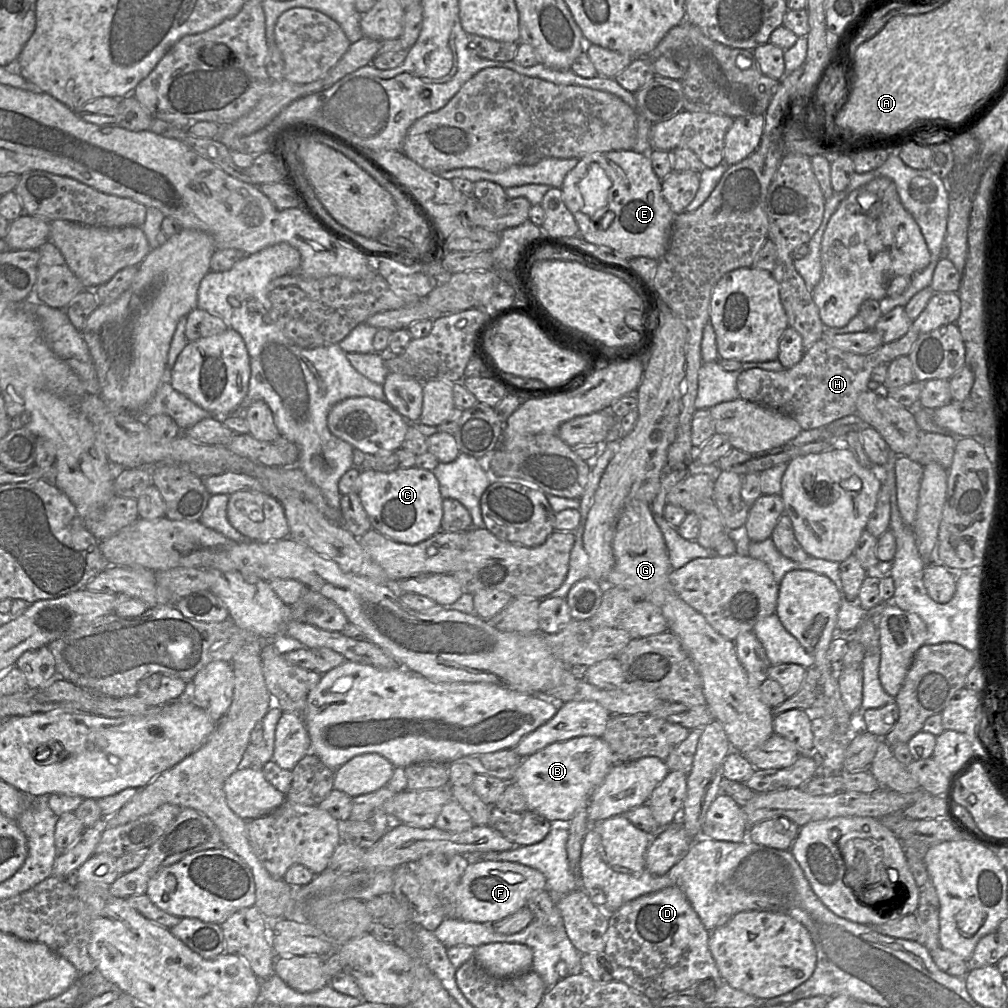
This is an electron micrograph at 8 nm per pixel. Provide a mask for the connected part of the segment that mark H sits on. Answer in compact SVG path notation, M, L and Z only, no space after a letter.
M934 293L901 338L867 354L841 351L820 339L805 351L802 359L792 368L779 372L752 368L742 372L737 379L740 398L792 417L803 430L825 427L835 420L856 414L857 399L868 390L868 382L875 367L889 364L900 356L907 356L919 336L943 325L956 323L960 311L961 301L957 293Z

